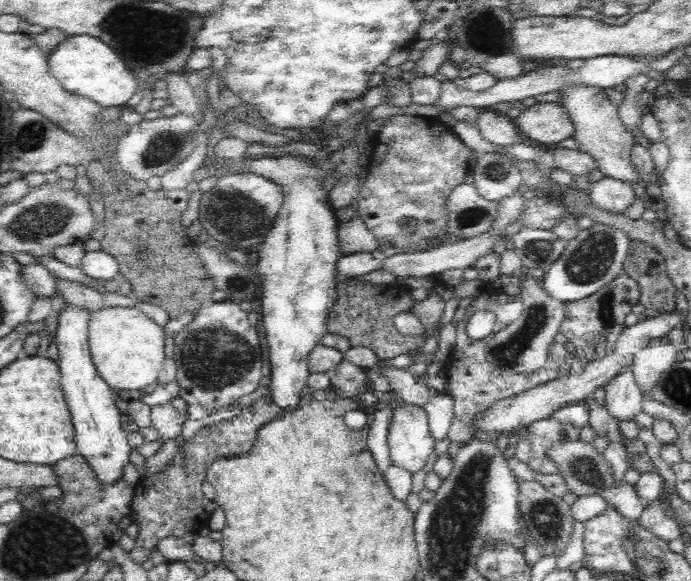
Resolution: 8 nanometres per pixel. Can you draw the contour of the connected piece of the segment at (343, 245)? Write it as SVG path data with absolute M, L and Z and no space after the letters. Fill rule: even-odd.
M356 215L349 222L340 223L337 232L340 251L343 255L360 252L375 252L379 246L365 223Z

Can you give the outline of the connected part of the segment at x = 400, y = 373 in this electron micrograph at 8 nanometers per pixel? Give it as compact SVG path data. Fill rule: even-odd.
M382 367L378 370L388 378L391 389L408 404L423 407L431 399L428 393L429 384L416 381L414 375L404 368Z

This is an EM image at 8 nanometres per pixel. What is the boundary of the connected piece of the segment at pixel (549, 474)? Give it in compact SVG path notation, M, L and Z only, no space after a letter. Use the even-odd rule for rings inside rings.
M553 418L537 420L526 426L526 436L516 444L515 457L528 466L543 474L543 478L554 480L562 470L557 464L547 458L547 450L556 443L576 440L579 438L579 428L569 422L560 422Z

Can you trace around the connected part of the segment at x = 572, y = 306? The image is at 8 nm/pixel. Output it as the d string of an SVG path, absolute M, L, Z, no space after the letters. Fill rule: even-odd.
M622 273L601 287L594 294L581 298L579 301L565 302L565 317L561 322L560 333L576 347L575 359L580 359L583 365L613 353L620 334L627 329L624 318L632 312L632 304L638 302L641 290L630 276Z

